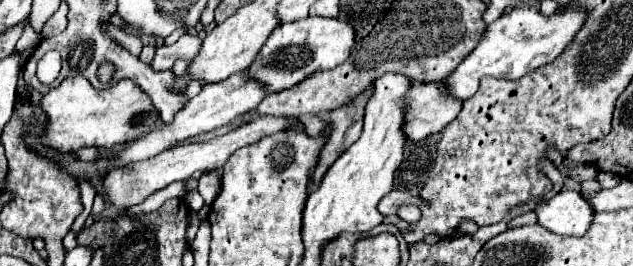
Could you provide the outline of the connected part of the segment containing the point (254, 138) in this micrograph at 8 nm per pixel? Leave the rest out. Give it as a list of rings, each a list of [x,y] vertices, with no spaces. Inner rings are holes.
[[[258,117],[256,121],[244,123],[238,129],[234,129],[234,131],[230,131],[222,137],[214,137],[214,139],[202,141],[202,143],[186,143],[186,145],[162,151],[162,155],[156,155],[154,159],[138,161],[138,163],[132,163],[128,167],[122,167],[122,169],[112,169],[104,179],[106,195],[116,207],[128,209],[130,205],[142,203],[150,193],[154,193],[154,191],[158,191],[158,189],[174,183],[174,181],[184,181],[184,179],[192,177],[194,171],[206,173],[206,171],[214,171],[214,169],[224,167],[224,163],[230,159],[230,155],[240,147],[258,143],[260,139],[264,139],[272,133],[294,129],[294,127],[296,127],[296,123],[286,119],[286,117]]]

